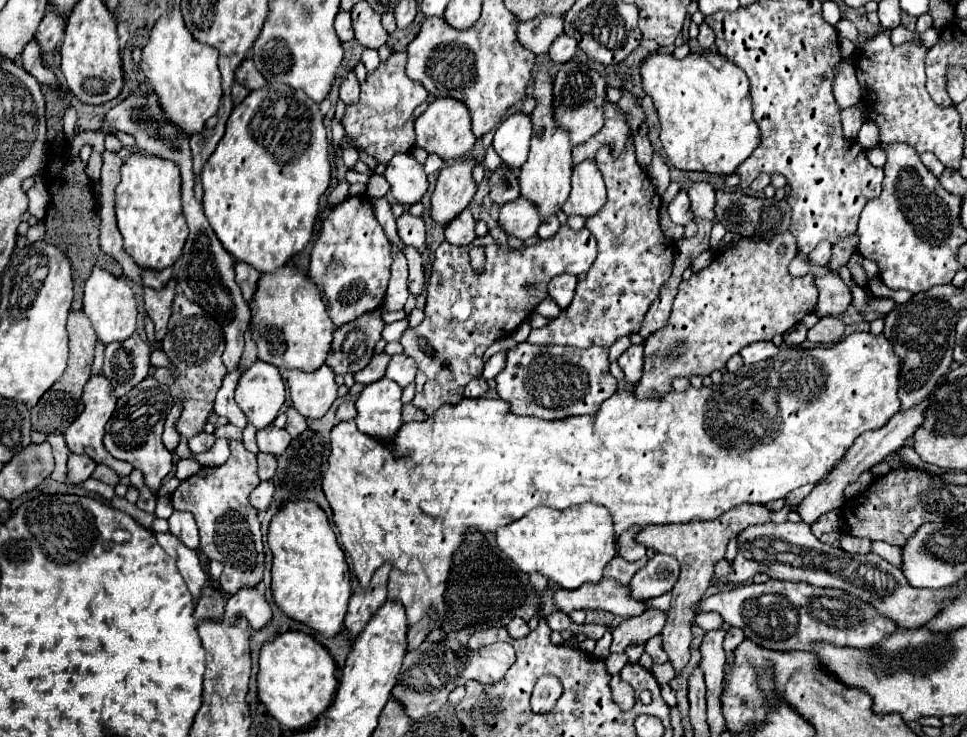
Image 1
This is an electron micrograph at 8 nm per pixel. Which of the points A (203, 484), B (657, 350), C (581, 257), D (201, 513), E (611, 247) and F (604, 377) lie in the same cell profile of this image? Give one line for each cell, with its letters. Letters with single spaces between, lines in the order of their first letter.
A D
B
C
E
F

